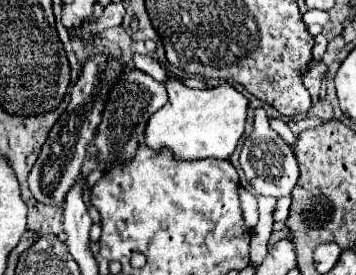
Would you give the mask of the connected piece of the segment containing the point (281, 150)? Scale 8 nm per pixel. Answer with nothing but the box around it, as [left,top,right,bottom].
[239,109,299,197]

